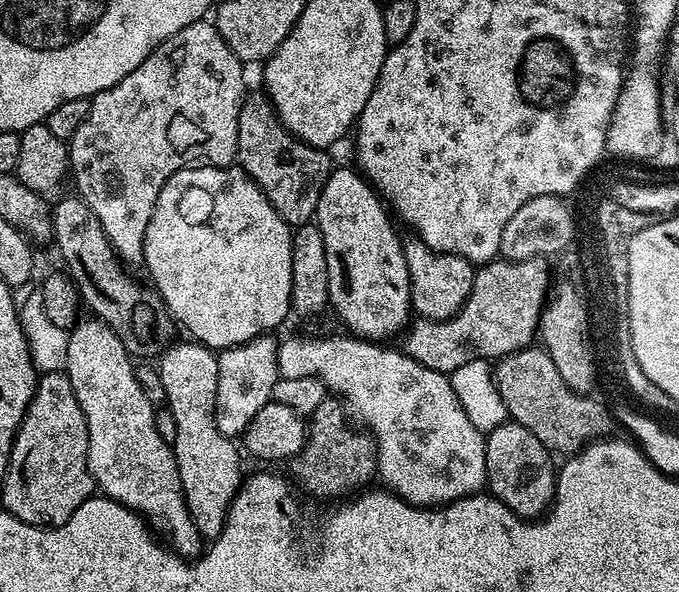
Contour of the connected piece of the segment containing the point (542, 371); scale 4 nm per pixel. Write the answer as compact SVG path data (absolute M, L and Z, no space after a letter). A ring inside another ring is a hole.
M529 346L502 356L494 364L494 375L498 392L506 402L509 417L515 423L526 426L530 434L538 438L553 454L575 454L586 444L607 437L614 427L614 417L609 405L595 400L595 395L575 392L566 382L562 382L562 374L558 374L558 366L550 358L550 354L540 346Z

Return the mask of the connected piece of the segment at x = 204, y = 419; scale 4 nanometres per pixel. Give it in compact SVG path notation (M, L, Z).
M185 341L171 343L156 369L166 390L167 409L175 422L175 442L171 446L182 481L184 501L201 537L213 540L224 529L229 507L243 487L241 449L217 426L217 355L197 341Z

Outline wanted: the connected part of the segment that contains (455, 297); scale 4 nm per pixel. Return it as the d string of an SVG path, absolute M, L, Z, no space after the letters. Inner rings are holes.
M418 238L403 241L406 266L410 270L412 287L412 311L426 320L448 320L468 301L476 268L465 256L455 256L449 252L435 252L427 248Z

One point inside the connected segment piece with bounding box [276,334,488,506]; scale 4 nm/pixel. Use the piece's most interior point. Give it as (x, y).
(428, 451)

